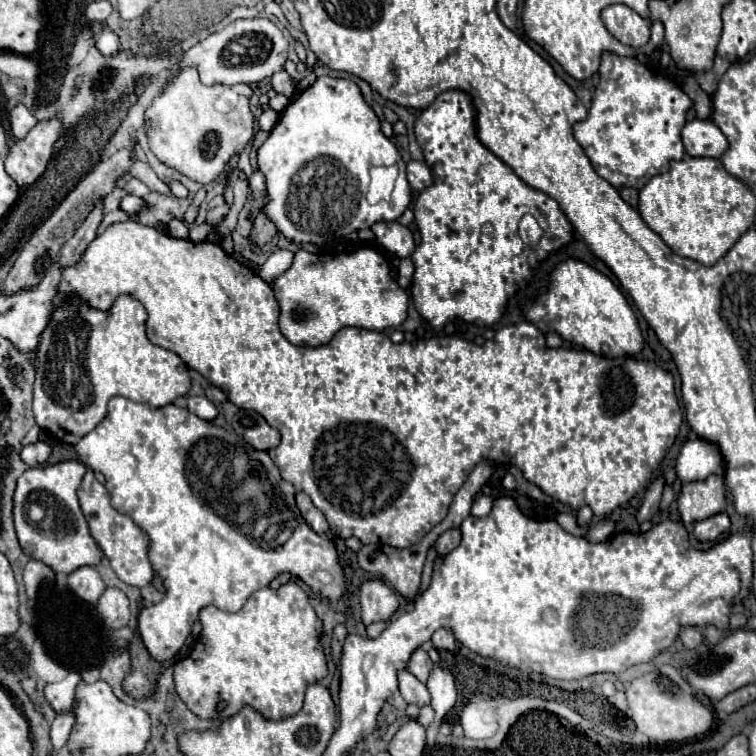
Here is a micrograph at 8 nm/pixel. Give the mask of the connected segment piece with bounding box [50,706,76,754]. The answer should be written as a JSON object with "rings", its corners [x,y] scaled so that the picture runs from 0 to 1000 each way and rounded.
{"rings":[[[98,934],[82,944],[74,947],[71,958],[69,958],[69,968],[66,968],[66,976],[69,976],[69,995],[74,997],[87,981],[90,981],[90,971],[95,966],[101,955],[101,944],[98,944]]]}

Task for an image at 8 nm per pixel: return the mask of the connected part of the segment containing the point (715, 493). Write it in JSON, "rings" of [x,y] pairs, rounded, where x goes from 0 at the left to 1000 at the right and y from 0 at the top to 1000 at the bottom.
{"rings":[[[937,630],[934,635],[910,638],[897,653],[897,675],[902,690],[923,690],[950,677],[958,677],[958,635],[955,630]]]}

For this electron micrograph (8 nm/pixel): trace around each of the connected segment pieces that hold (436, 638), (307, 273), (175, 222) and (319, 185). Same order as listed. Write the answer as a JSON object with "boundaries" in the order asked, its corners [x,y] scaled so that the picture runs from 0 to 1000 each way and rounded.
{"boundaries":[[[[582,831],[582,833],[577,833],[574,841],[571,841],[571,852],[574,852],[577,860],[601,860],[603,847],[601,847],[601,841],[598,841],[595,833]]],[[[492,328],[466,336],[413,336],[394,331],[386,352],[360,376],[370,405],[370,439],[389,458],[429,458],[458,431],[484,437],[524,434],[537,423],[540,386],[516,365],[511,344]]],[[[228,288],[225,291],[225,312],[228,315],[249,315],[249,302],[243,299],[243,294],[238,288]]],[[[421,101],[413,114],[394,122],[389,132],[384,132],[384,138],[370,148],[370,156],[360,169],[354,185],[341,196],[341,222],[352,233],[354,259],[354,270],[347,275],[347,280],[365,296],[368,307],[389,323],[431,323],[434,317],[460,312],[463,307],[479,302],[489,302],[497,294],[526,291],[526,286],[534,280],[534,272],[540,272],[542,267],[540,251],[532,251],[532,259],[524,262],[524,270],[503,267],[497,272],[487,270],[481,257],[487,254],[487,222],[521,217],[529,225],[524,246],[540,246],[537,217],[532,214],[524,193],[505,177],[503,159],[481,132],[474,111],[460,103]]]]}

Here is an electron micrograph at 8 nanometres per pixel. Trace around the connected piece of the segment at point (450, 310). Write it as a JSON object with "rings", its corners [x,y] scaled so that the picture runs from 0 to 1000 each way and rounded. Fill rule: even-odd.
{"rings":[[[593,119],[585,122],[571,140],[558,146],[548,164],[550,185],[561,201],[566,222],[571,225],[574,243],[558,251],[548,270],[557,319],[545,336],[550,352],[545,368],[545,399],[574,437],[585,437],[598,421],[640,426],[643,431],[656,429],[667,418],[672,399],[701,373],[701,362],[709,360],[709,349],[759,317],[759,302],[741,278],[738,267],[698,246],[672,217],[667,217],[632,185],[627,153],[630,148],[622,127],[608,119]],[[694,283],[706,286],[717,302],[717,315],[706,325],[696,325],[685,312],[685,294]],[[701,336],[709,339],[709,349],[706,344],[701,347]]]}

